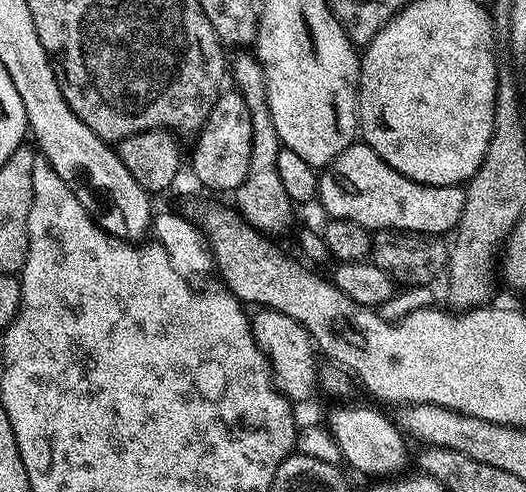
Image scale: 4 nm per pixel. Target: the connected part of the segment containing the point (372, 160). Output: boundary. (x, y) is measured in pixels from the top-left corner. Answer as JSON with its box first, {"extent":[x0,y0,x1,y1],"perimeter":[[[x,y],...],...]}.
{"extent":[317,142,465,234],"perimeter":[[[355,142],[330,163],[320,173],[317,182],[319,204],[325,207],[325,216],[335,220],[350,220],[359,226],[376,230],[378,228],[401,228],[404,232],[428,232],[430,234],[452,233],[456,229],[463,214],[465,201],[464,187],[452,184],[451,186],[431,186],[420,184],[387,166],[375,150],[364,142]]]}

